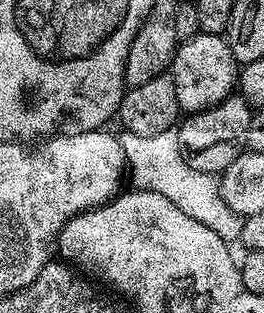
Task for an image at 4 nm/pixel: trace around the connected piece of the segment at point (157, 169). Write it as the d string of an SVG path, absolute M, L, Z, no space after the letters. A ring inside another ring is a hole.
M178 128L161 131L158 135L137 135L126 131L118 134L121 147L125 151L127 160L126 172L129 174L134 188L138 191L149 191L157 195L165 195L173 207L185 211L192 219L197 219L204 227L209 227L216 235L228 243L239 241L243 218L229 203L225 203L219 190L220 178L214 173L193 171L189 163L181 155L181 147L177 143Z

